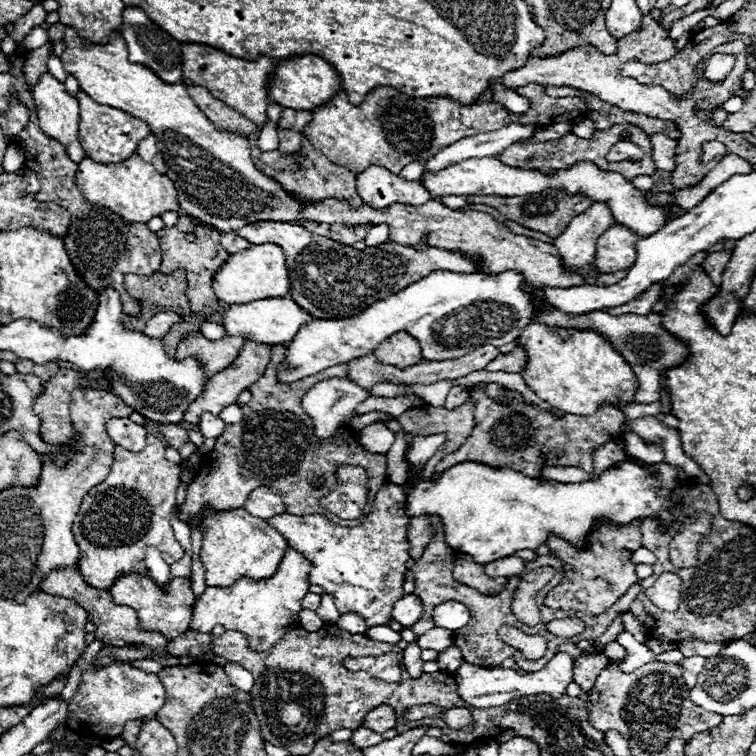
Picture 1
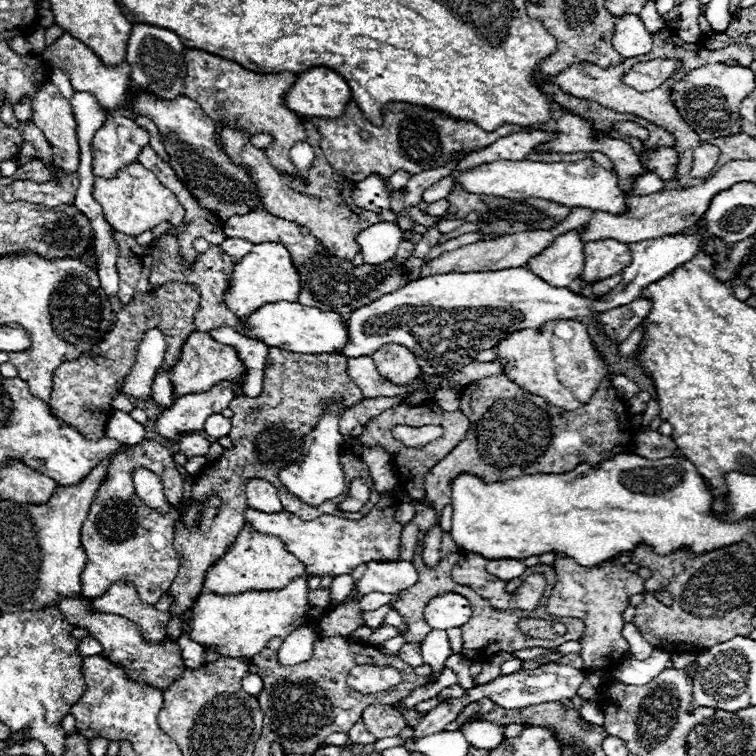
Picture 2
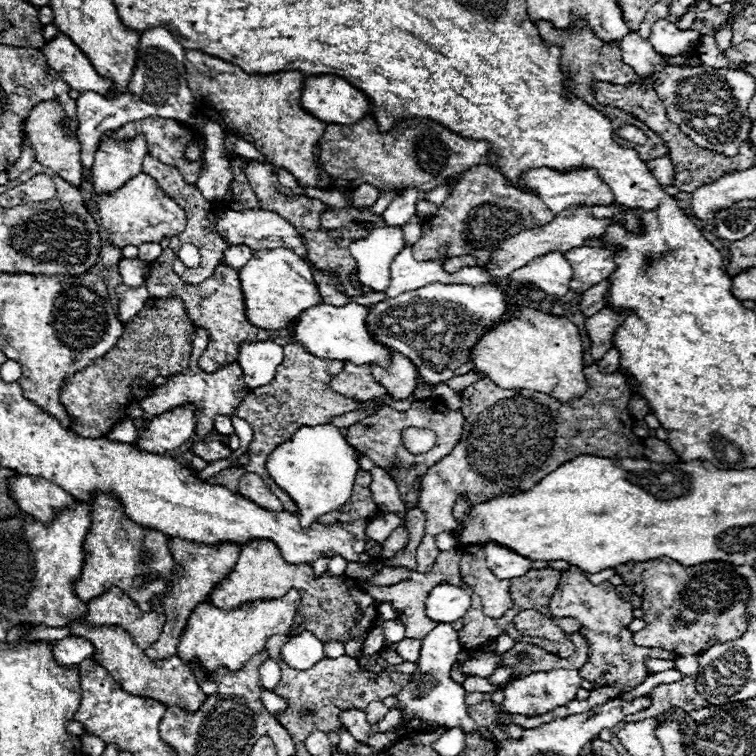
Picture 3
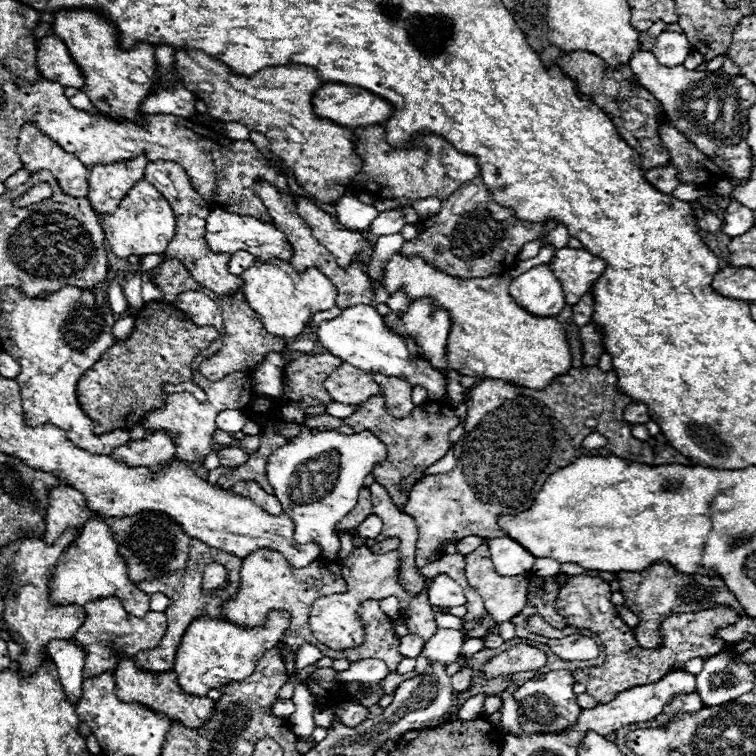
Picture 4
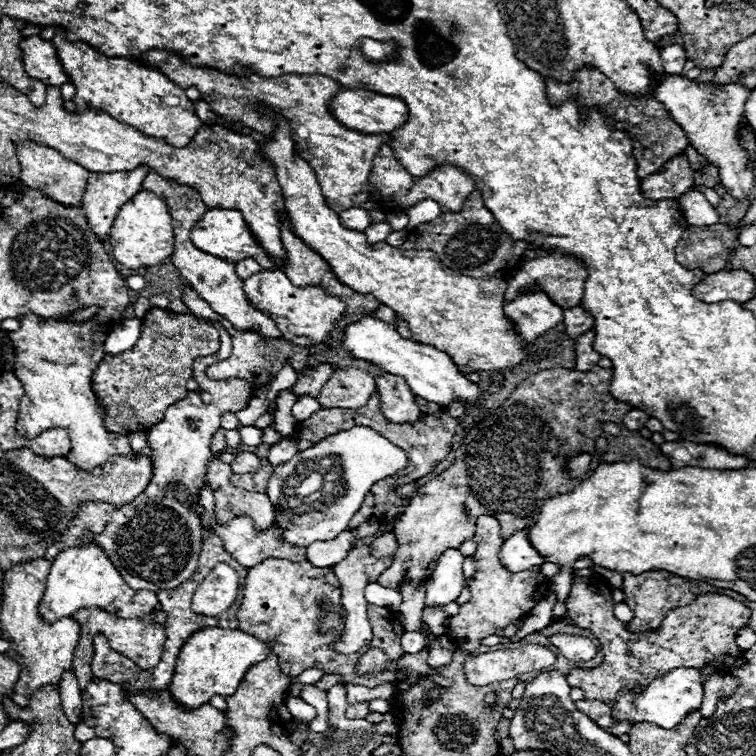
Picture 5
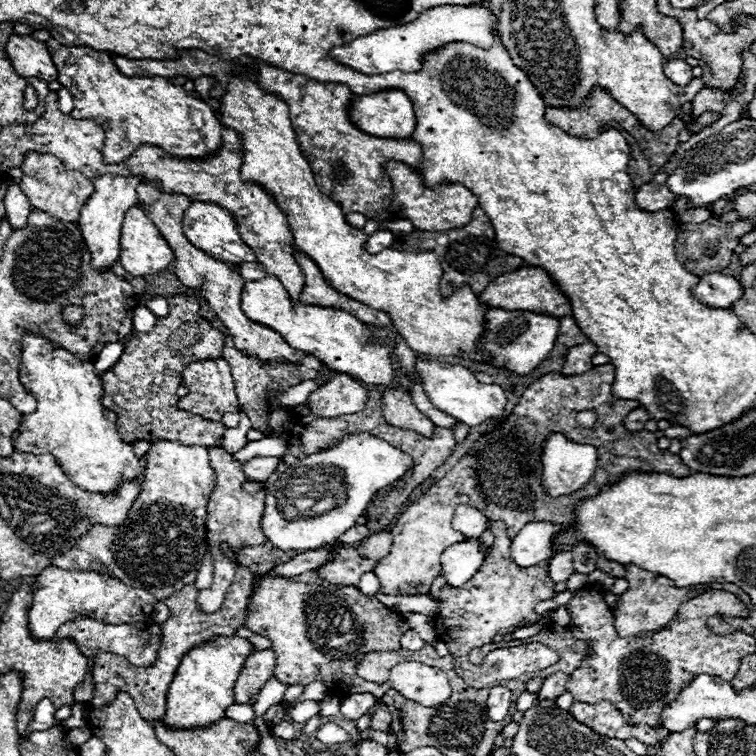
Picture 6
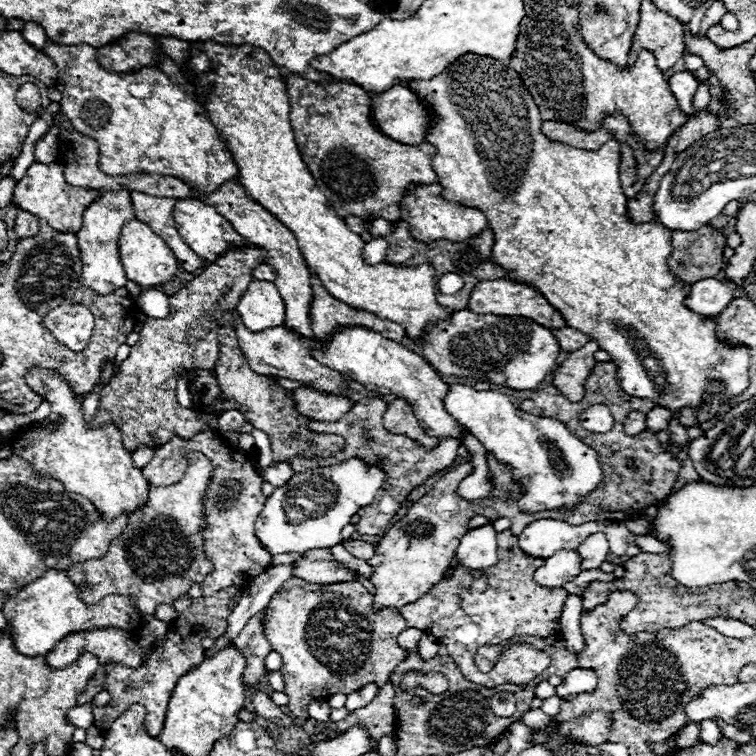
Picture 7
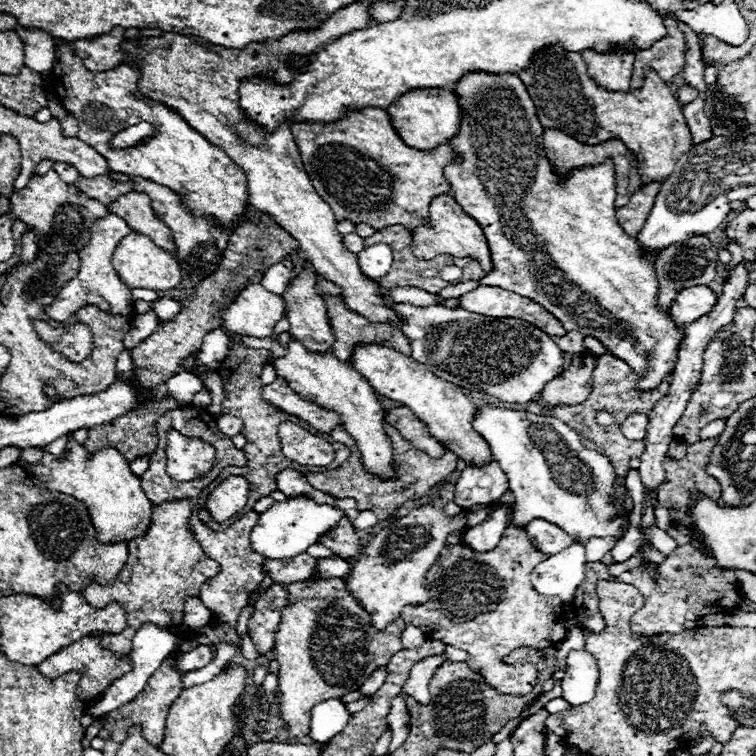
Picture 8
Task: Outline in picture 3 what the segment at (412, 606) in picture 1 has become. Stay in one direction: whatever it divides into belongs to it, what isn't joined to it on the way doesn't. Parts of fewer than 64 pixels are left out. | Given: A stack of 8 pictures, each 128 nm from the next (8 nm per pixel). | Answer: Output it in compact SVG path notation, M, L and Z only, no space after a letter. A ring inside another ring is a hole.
M378 615L376 622L368 634L368 638L365 640L362 648L363 654L374 655L377 654L384 645L385 638L383 635L383 624L385 620Z

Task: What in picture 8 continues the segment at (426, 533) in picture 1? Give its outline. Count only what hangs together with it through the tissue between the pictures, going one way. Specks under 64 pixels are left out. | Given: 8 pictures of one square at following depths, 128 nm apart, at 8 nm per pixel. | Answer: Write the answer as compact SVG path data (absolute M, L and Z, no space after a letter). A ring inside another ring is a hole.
M346 518L340 520L340 524L336 528L332 528L332 532L328 532L328 536L322 536L318 542L324 544L326 548L330 548L334 554L340 554L344 558L356 556L358 546L360 546L356 532Z

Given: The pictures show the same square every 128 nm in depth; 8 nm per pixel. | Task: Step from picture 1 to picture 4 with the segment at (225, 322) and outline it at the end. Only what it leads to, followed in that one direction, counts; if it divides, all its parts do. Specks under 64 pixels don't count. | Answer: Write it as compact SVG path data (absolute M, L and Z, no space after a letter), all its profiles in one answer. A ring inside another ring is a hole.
M364 304L346 308L346 310L342 310L342 314L338 318L322 322L318 326L316 334L318 334L318 342L324 348L328 348L328 352L342 358L344 362L348 362L360 370L372 372L372 374L380 372L384 376L400 376L400 378L408 380L408 384L412 388L422 386L428 392L428 400L446 400L448 382L446 382L444 372L432 368L432 364L428 364L428 360L424 360L422 356L410 358L406 342L384 324L384 320L376 308L364 306Z

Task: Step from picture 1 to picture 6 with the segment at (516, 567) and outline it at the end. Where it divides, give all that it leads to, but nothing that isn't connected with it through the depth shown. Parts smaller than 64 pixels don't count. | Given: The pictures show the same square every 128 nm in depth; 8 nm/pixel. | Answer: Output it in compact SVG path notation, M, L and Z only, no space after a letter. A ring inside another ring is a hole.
M532 522L526 524L512 538L512 558L518 566L534 566L542 560L550 560L554 556L554 538L566 530L566 524L552 522Z

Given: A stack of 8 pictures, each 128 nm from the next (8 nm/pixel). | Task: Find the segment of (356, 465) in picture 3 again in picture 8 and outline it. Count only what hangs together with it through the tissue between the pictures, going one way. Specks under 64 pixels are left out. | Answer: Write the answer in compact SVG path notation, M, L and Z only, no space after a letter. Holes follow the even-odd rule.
M290 498L288 502L274 502L270 510L258 516L256 526L252 528L252 548L264 558L284 560L302 554L312 546L326 530L334 528L344 514L334 506L320 506L308 498Z

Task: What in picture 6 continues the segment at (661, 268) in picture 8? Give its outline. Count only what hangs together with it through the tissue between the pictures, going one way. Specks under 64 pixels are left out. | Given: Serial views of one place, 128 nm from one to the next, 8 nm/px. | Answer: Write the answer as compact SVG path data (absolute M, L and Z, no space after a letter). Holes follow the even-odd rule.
M708 218L702 224L680 224L678 228L678 240L674 244L676 248L676 258L678 262L694 276L704 276L710 272L722 272L728 262L730 256L734 254L732 250L738 246L740 236L744 236L746 232L752 230L752 222L744 222L744 220L736 220L732 224L720 222L718 218Z

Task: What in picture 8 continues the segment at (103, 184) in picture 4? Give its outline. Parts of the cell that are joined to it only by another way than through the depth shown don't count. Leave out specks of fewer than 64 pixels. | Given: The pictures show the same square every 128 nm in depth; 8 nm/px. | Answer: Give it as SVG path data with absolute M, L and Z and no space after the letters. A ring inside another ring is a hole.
M108 214L106 218L94 222L92 226L92 236L88 240L88 244L78 252L80 254L80 272L76 278L72 278L70 282L64 284L64 288L58 292L56 300L52 304L48 304L48 308L44 308L44 312L56 320L56 322L66 322L70 316L74 316L84 304L96 304L98 308L104 308L104 312L112 312L116 316L136 316L134 314L134 300L130 296L130 288L126 284L120 282L116 270L112 268L112 254L118 246L118 242L132 232L130 226L126 224L126 220L122 220L116 214Z

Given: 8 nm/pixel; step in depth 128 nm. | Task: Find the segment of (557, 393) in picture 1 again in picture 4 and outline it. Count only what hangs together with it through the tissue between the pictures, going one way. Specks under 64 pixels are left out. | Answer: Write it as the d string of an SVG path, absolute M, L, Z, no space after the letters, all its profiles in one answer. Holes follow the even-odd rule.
M398 252L388 260L380 284L384 284L384 290L390 296L402 292L408 302L432 296L440 308L452 312L448 366L462 376L506 380L524 384L532 390L542 390L558 374L570 370L570 350L562 324L554 318L536 318L522 310L508 294L508 276L480 280L454 278L418 256L404 256Z

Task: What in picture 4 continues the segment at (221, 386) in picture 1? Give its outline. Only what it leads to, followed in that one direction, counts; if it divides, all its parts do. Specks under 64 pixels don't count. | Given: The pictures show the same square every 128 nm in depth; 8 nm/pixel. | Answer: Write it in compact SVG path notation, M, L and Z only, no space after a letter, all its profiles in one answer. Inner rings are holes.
M154 432L146 440L130 440L128 444L116 448L112 458L128 466L146 466L152 472L158 472L170 458L174 458L174 452L174 440L164 432Z

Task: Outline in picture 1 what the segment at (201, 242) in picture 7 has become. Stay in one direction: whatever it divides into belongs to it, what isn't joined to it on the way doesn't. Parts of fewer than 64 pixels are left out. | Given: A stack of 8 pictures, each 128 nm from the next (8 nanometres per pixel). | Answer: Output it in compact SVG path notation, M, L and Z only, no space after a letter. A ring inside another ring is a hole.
M258 220L256 224L248 224L236 230L236 234L244 236L252 244L264 244L264 242L278 244L286 252L286 266L290 274L290 298L316 318L324 320L354 316L364 308L368 308L370 304L400 292L408 284L418 282L420 278L436 270L478 272L476 260L464 256L458 250L430 248L424 252L416 252L410 246L388 242L360 252L356 248L338 244L330 238L318 236L298 224L288 224L288 222Z

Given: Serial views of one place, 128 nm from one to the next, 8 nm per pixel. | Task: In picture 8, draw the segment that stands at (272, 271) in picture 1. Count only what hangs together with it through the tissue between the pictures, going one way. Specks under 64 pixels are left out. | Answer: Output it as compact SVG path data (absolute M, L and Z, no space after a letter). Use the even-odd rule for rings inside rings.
M252 284L226 308L222 326L232 334L268 338L275 324L284 317L284 312L281 296L268 292L260 284ZM380 344L358 346L352 356L352 368L360 372L378 394L398 400L406 408L410 408L420 420L428 424L432 436L436 436L436 440L440 440L446 448L452 448L452 452L456 452L456 456L462 458L466 464L482 466L494 460L488 442L472 428L472 420L478 410L458 386L440 380L426 366L414 362L410 356L404 356L394 348L386 348Z

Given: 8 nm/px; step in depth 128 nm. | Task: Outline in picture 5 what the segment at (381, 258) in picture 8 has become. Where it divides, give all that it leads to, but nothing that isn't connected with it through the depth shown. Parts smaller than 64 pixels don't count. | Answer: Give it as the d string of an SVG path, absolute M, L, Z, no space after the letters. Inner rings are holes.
M378 222L378 224L370 224L364 234L368 238L368 244L378 244L378 242L386 242L386 238L392 234L392 228L386 222Z

